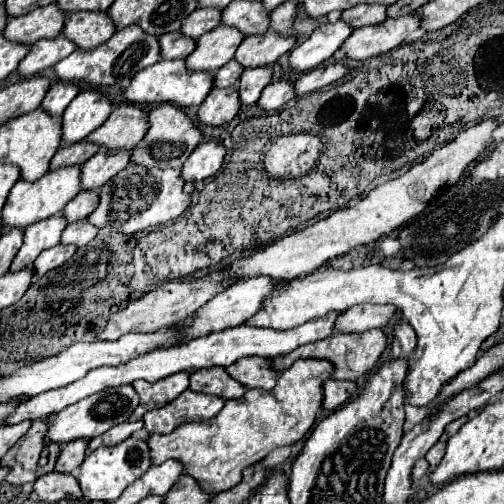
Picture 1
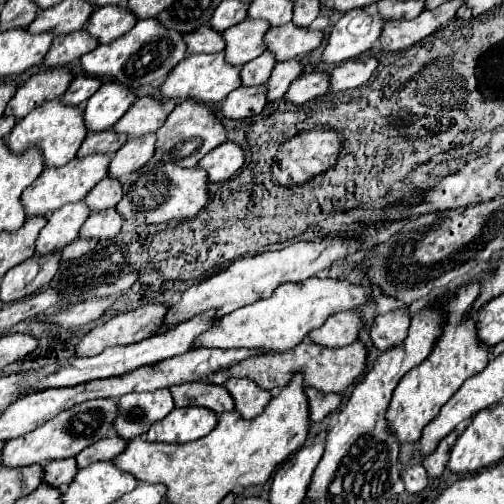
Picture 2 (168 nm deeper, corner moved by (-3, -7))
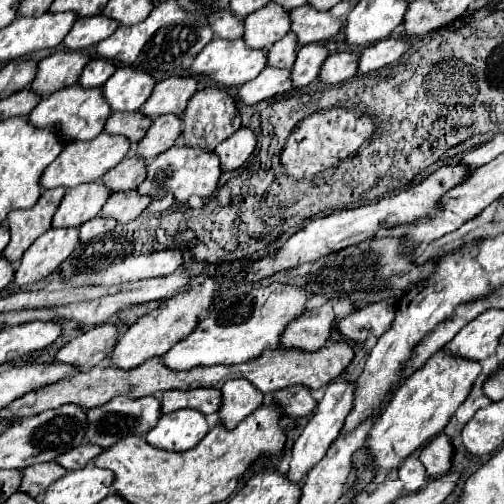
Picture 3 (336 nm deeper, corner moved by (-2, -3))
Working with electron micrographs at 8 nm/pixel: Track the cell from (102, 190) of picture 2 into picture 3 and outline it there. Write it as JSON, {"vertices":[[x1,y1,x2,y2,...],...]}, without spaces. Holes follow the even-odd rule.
{"vertices":[[126,157,112,171,108,171,102,177,102,183,106,183,106,187,110,187,112,193,136,189,138,183,142,183,142,179,146,177,146,169,144,167,146,167,144,159]]}

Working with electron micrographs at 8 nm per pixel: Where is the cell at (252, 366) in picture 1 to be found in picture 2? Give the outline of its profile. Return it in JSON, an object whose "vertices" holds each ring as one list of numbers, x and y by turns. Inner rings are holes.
{"vertices":[[229,379,225,387,235,401,235,411,239,411,243,419,257,417,271,401,271,393,255,387,255,383,251,383,249,379]]}

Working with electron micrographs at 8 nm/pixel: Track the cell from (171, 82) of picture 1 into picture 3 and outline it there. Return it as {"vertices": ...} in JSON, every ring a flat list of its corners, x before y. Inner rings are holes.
{"vertices":[[212,39,194,59,192,77,206,75,220,87,240,87,258,77,266,67,266,51,256,51,244,45,242,39,226,41]]}

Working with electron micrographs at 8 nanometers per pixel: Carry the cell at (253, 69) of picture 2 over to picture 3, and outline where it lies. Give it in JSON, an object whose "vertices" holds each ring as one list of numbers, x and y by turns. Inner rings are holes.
{"vertices":[[288,33,286,37,282,37,266,53,268,67,290,69,292,63,294,63,294,59,296,59,296,35,294,33]]}

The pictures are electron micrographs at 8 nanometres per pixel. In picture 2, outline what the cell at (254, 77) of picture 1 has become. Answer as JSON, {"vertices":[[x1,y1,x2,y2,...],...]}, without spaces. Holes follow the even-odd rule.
{"vertices":[[289,59,289,61,283,61,283,63,277,63,275,65,275,71,271,73,271,79,267,81,267,87,269,87,269,101,275,101,275,99,283,99,289,85,299,79,303,75,303,63,299,59]]}

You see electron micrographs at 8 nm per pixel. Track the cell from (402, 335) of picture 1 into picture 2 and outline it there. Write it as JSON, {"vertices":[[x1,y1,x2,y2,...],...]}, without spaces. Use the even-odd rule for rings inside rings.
{"vertices":[[399,307,397,311,377,315,371,329,369,329,373,345,379,351,385,351,391,345,401,343,407,337,409,321,411,321,411,313,407,307]]}

